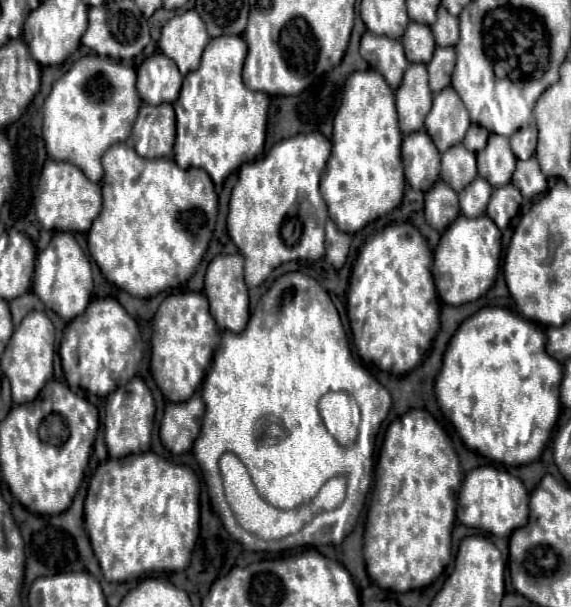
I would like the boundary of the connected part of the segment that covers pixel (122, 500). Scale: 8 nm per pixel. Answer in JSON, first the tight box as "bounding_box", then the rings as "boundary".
{"bounding_box":[85,452,199,582],"boundary":[[[153,452],[127,456],[125,460],[117,462],[107,462],[101,472],[97,468],[85,498],[85,528],[89,532],[91,546],[105,580],[127,582],[147,572],[185,570],[191,560],[193,544],[196,544],[199,537],[199,492],[199,478],[189,466],[174,464]]]}

